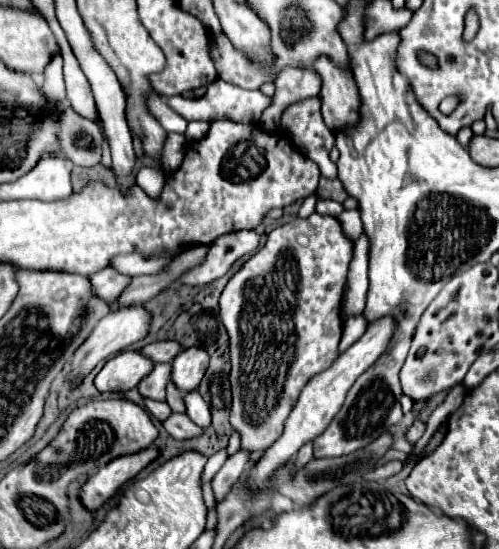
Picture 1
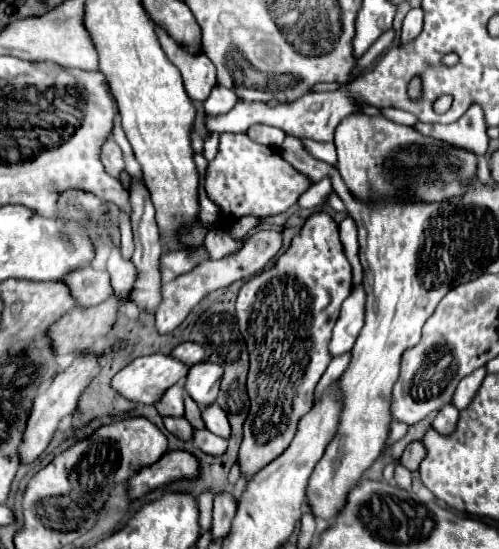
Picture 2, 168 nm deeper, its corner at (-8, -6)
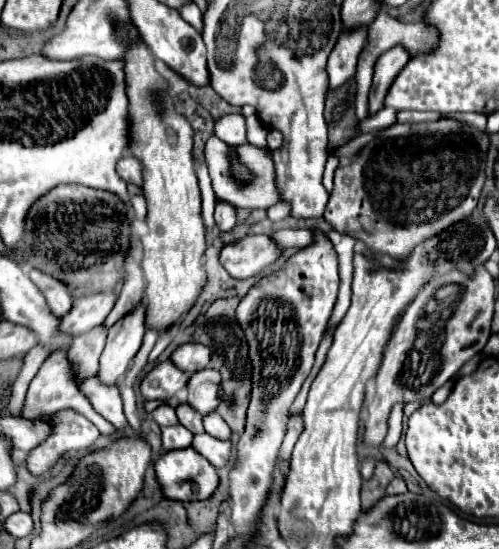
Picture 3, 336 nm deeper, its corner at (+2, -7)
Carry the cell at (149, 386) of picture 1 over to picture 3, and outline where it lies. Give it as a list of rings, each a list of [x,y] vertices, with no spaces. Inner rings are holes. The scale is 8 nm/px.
[[[160,404],[160,406],[152,412],[152,418],[158,422],[158,426],[176,426],[176,424],[178,424],[178,418],[176,418],[174,408],[168,406],[168,404]]]

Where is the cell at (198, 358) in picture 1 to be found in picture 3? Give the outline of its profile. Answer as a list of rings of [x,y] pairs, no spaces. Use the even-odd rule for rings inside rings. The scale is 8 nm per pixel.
[[[200,370],[188,380],[188,404],[200,414],[212,412],[220,404],[220,372]]]

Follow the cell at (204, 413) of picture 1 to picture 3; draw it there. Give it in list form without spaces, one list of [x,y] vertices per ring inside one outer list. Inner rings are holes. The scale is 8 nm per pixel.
[[[210,412],[204,416],[204,430],[218,438],[218,440],[228,440],[230,438],[230,432],[228,432],[228,424],[216,414],[216,412]]]

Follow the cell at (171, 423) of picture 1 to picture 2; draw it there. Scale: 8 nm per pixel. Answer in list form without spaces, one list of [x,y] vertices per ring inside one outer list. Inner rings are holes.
[[[208,429],[194,431],[194,443],[206,455],[222,455],[228,449],[228,441],[218,437],[218,435],[214,435],[214,433],[210,433]]]

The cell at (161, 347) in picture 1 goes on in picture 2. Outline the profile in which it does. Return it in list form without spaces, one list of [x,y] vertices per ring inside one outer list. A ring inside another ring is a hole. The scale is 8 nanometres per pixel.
[[[186,341],[186,343],[178,345],[178,347],[172,351],[172,355],[174,355],[176,359],[180,359],[182,363],[186,363],[188,367],[206,361],[204,347],[202,347],[200,343],[192,343],[192,341]]]

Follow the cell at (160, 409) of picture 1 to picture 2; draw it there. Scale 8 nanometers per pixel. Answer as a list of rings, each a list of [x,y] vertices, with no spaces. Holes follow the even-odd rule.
[[[164,417],[164,425],[166,425],[166,429],[172,433],[172,435],[176,435],[180,441],[190,441],[192,439],[192,433],[194,433],[194,429],[192,429],[192,425],[184,419],[184,417]]]

